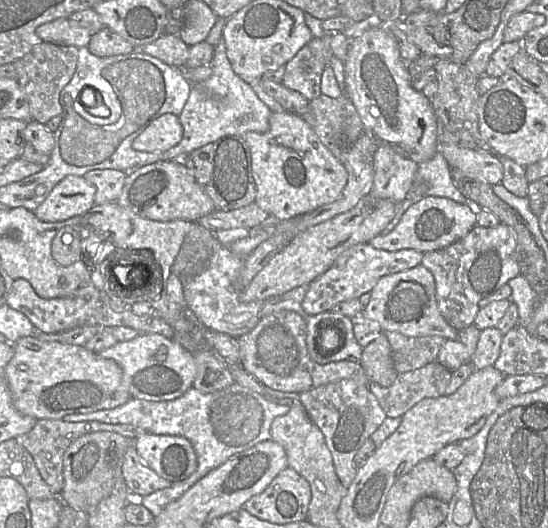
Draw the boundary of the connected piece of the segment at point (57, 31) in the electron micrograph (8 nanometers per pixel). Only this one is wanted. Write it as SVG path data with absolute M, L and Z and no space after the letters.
M58 18L42 24L35 33L43 42L75 47L87 46L92 36L87 29L76 25L69 18Z

